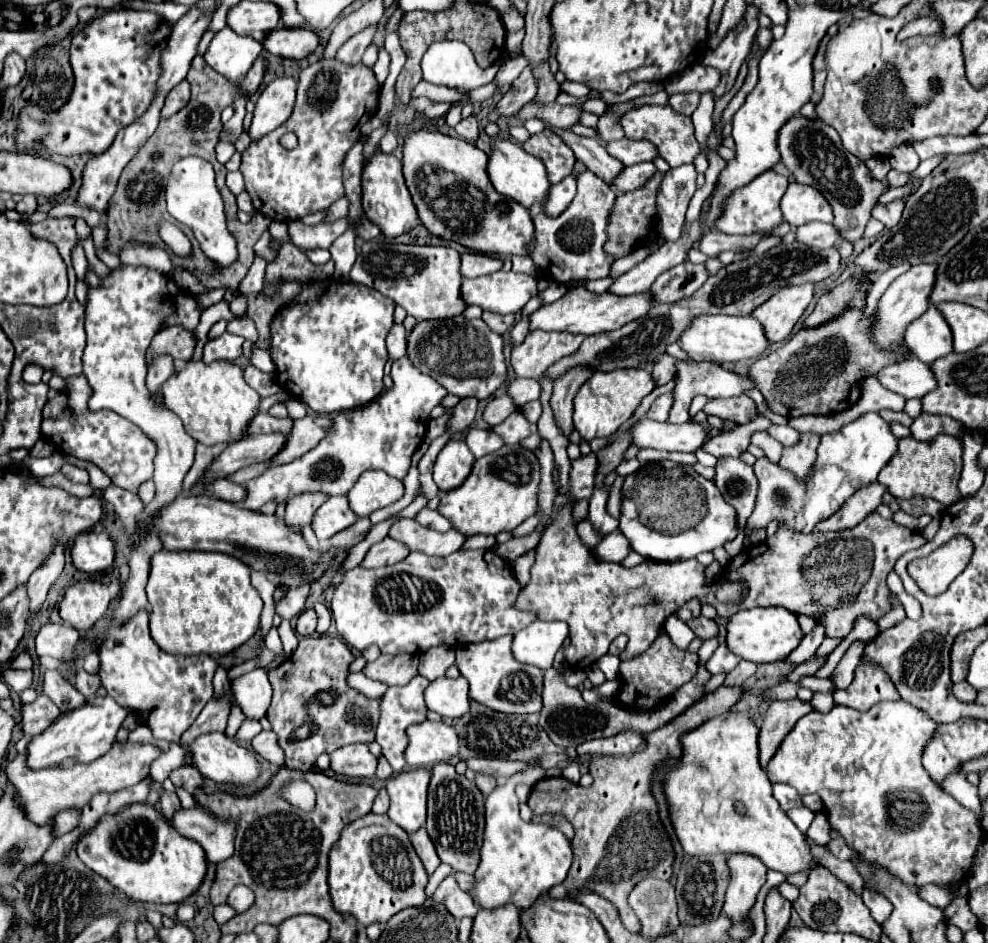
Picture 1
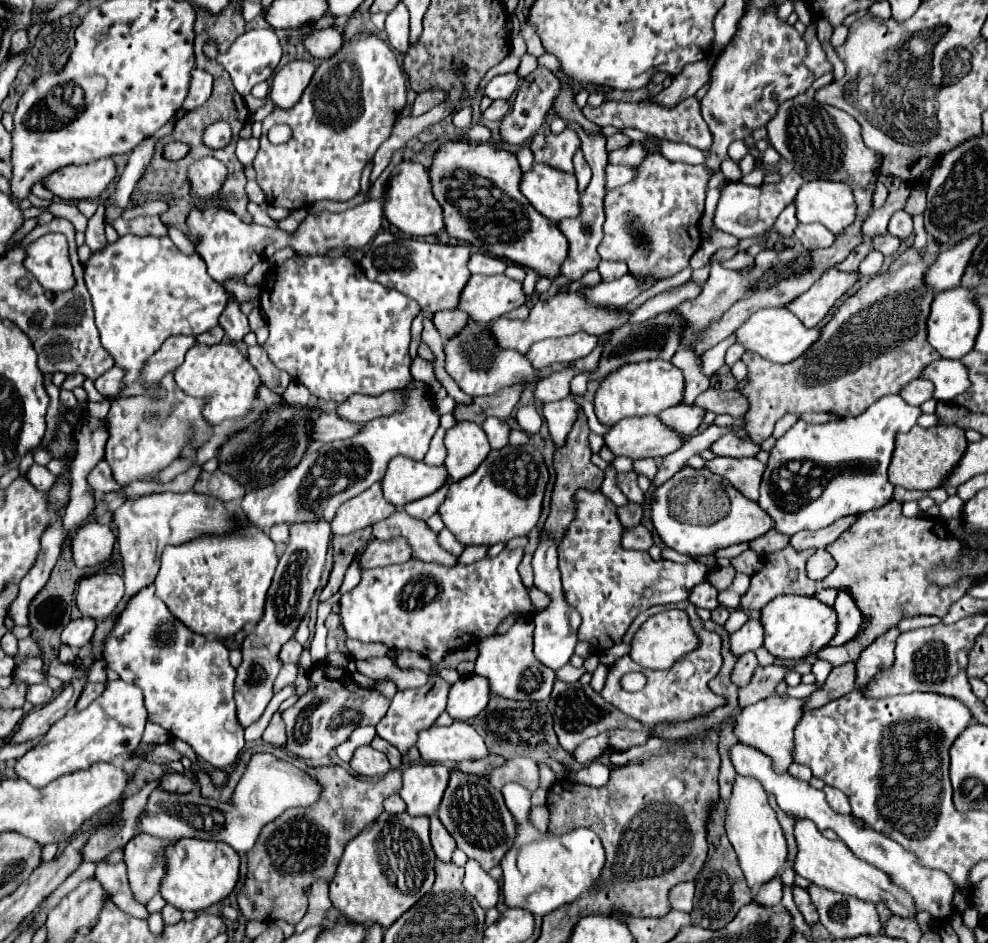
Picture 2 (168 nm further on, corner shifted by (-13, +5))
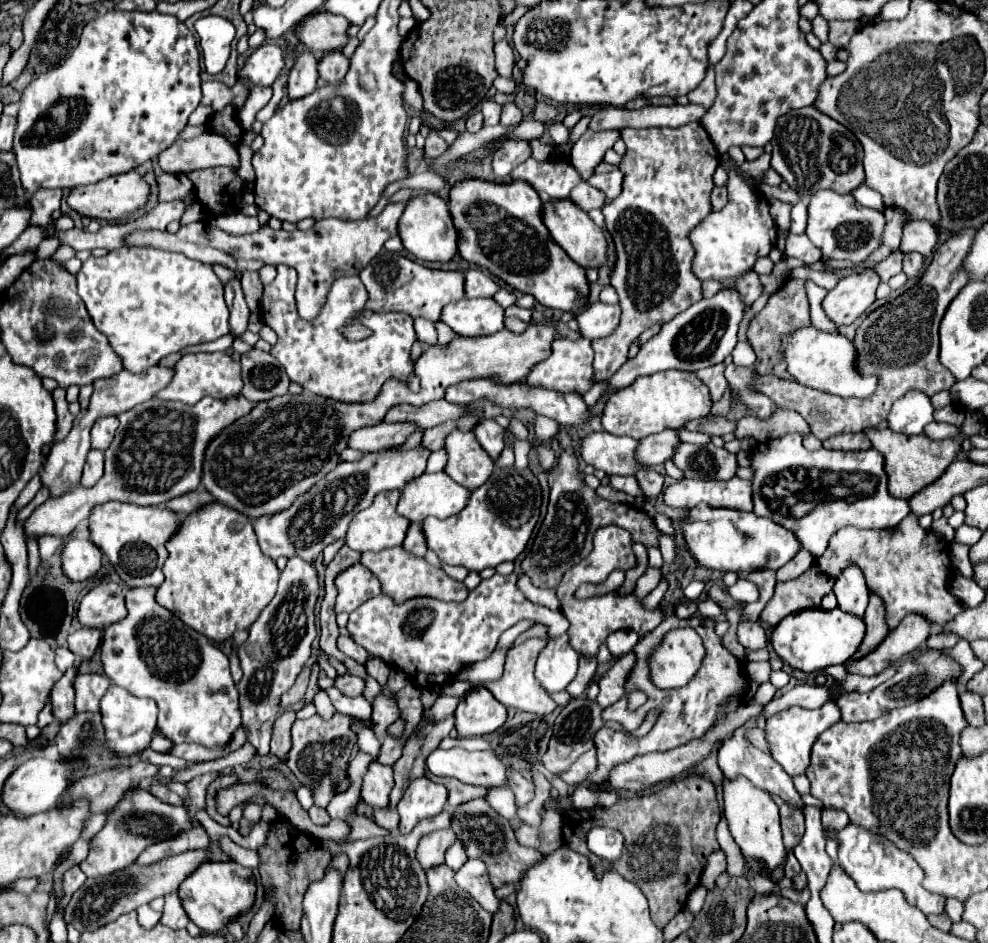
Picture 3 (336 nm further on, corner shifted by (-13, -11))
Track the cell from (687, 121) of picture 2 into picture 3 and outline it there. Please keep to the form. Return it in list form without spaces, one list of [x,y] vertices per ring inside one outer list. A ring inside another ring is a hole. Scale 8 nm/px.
[[[692,122],[680,128],[626,128],[622,132],[622,140],[626,144],[626,154],[620,162],[620,172],[624,174],[622,194],[608,202],[602,212],[606,218],[606,228],[612,234],[616,244],[618,262],[612,272],[612,286],[620,296],[622,320],[614,334],[604,340],[594,340],[592,348],[596,352],[594,358],[594,380],[610,378],[624,362],[630,344],[654,324],[666,324],[682,310],[690,308],[694,302],[702,300],[700,280],[690,270],[690,262],[694,256],[694,248],[690,244],[688,232],[712,210],[710,206],[710,190],[714,188],[712,174],[720,164],[720,156],[702,128],[700,122]]]

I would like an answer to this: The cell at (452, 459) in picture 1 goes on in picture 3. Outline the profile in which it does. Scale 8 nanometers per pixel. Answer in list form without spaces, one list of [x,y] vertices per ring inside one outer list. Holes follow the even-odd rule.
[[[454,430],[448,434],[444,442],[444,450],[448,456],[444,472],[458,484],[476,490],[494,470],[494,460],[480,448],[476,436],[472,432]]]

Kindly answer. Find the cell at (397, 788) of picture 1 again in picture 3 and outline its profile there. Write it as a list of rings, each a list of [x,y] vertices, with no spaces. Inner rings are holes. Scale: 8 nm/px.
[[[428,778],[412,780],[402,800],[398,802],[400,832],[408,834],[420,820],[440,814],[444,810],[446,796],[446,788],[438,782],[432,782]]]

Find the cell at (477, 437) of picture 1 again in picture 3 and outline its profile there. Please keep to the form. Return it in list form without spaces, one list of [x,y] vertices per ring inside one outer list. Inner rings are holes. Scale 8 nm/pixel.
[[[482,418],[476,428],[472,430],[476,440],[480,442],[480,446],[492,456],[498,458],[498,454],[504,450],[504,428],[500,428],[494,420],[490,418]]]

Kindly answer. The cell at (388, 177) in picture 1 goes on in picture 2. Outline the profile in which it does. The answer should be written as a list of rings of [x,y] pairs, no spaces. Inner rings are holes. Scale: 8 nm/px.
[[[402,160],[390,176],[388,188],[386,188],[386,204],[384,204],[384,218],[394,224],[400,232],[410,236],[428,236],[436,234],[444,228],[442,220],[442,208],[434,200],[430,190],[430,178],[422,164],[412,160]]]

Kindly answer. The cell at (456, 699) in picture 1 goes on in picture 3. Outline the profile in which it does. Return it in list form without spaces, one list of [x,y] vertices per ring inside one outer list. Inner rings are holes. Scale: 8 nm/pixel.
[[[470,688],[456,708],[456,730],[460,736],[484,736],[496,732],[508,718],[506,706],[490,690]]]

